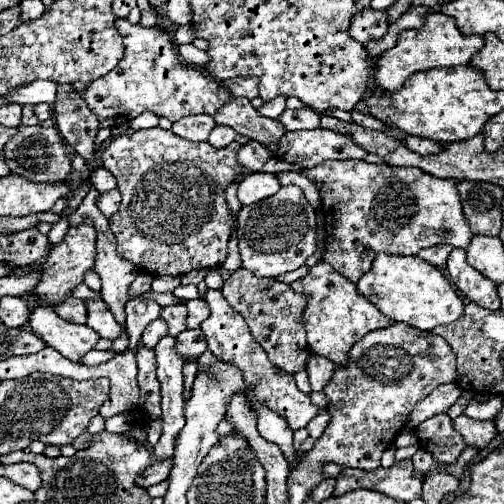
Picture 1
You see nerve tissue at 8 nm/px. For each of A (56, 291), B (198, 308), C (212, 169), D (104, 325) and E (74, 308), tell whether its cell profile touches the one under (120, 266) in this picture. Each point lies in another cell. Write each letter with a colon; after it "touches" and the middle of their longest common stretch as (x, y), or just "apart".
A: touches (95, 236)
B: apart
C: touches (116, 247)
D: touches (114, 318)
E: apart

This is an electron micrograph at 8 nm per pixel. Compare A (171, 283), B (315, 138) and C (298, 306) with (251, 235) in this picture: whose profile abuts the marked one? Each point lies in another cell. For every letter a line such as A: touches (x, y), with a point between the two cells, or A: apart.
A: apart
B: apart
C: touches (257, 275)

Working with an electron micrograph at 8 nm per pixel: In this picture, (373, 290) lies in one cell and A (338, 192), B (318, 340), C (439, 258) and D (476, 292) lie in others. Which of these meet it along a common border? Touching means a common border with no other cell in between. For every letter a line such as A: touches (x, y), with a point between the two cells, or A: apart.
A: touches (386, 253)
B: touches (372, 303)
C: touches (428, 261)
D: touches (454, 286)

